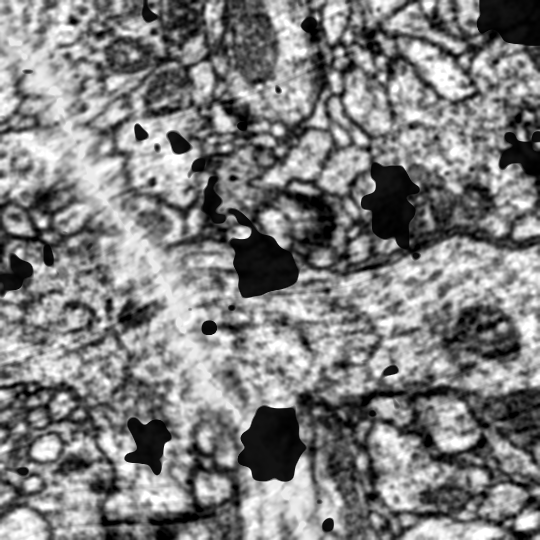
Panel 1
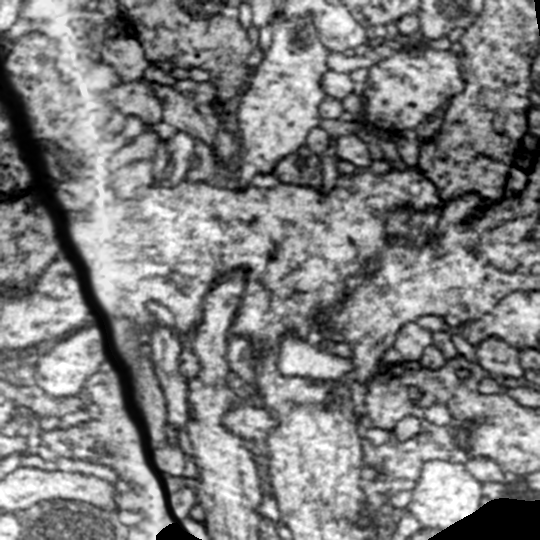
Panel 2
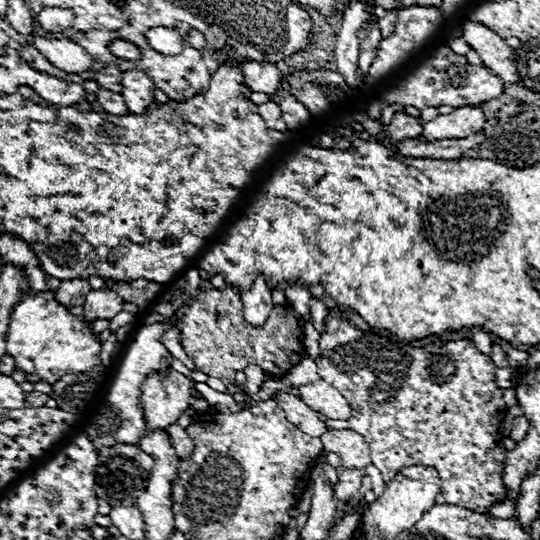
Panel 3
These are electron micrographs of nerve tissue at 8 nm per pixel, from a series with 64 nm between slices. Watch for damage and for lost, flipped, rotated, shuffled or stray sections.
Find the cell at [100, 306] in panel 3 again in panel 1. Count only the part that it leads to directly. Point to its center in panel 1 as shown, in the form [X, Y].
[73, 218]

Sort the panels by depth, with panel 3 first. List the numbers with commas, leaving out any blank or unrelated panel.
3, 1, 2

